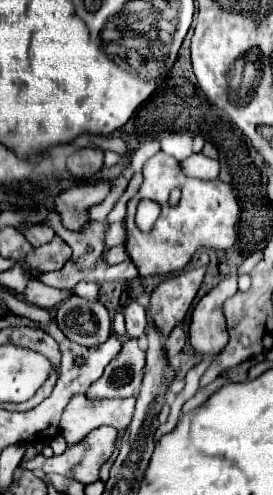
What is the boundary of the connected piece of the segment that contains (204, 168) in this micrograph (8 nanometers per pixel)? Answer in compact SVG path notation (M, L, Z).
M191 154L181 162L181 168L185 176L193 176L193 178L217 178L219 174L219 162L203 154Z

